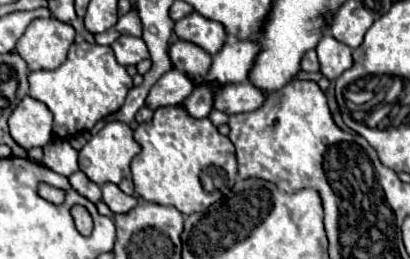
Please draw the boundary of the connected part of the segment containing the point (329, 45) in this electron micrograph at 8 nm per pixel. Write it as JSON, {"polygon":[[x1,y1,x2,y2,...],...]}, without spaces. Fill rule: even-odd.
{"polygon":[[330,32,324,34,324,38,316,46,318,60,320,60,320,72,328,80,336,80,344,70,352,68,352,50,338,42]]}

